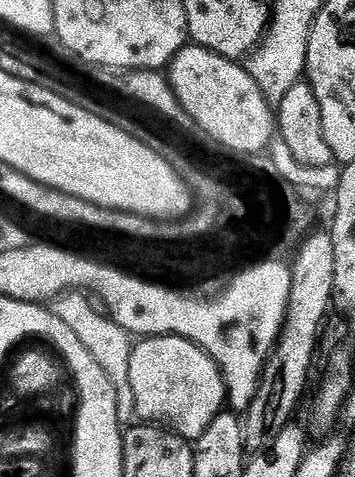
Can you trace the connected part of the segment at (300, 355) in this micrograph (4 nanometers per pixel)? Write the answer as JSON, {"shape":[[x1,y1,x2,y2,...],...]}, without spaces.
{"shape":[[313,231,295,252,290,268,292,290,284,330,276,341,276,347,268,357,260,376,260,386,252,405,243,418,244,443,249,450,263,451,278,439,278,435,293,420,292,412,304,393,308,375,312,371,312,356,320,341,320,324,328,317,328,308,334,305,336,284,334,283,334,239,331,232]]}

